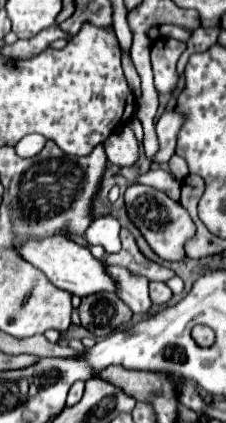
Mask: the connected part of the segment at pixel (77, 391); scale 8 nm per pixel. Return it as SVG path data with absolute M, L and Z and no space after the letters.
M77 381L72 385L69 390L66 406L74 406L74 403L78 403L78 399L81 399L84 393L85 383L83 381Z

